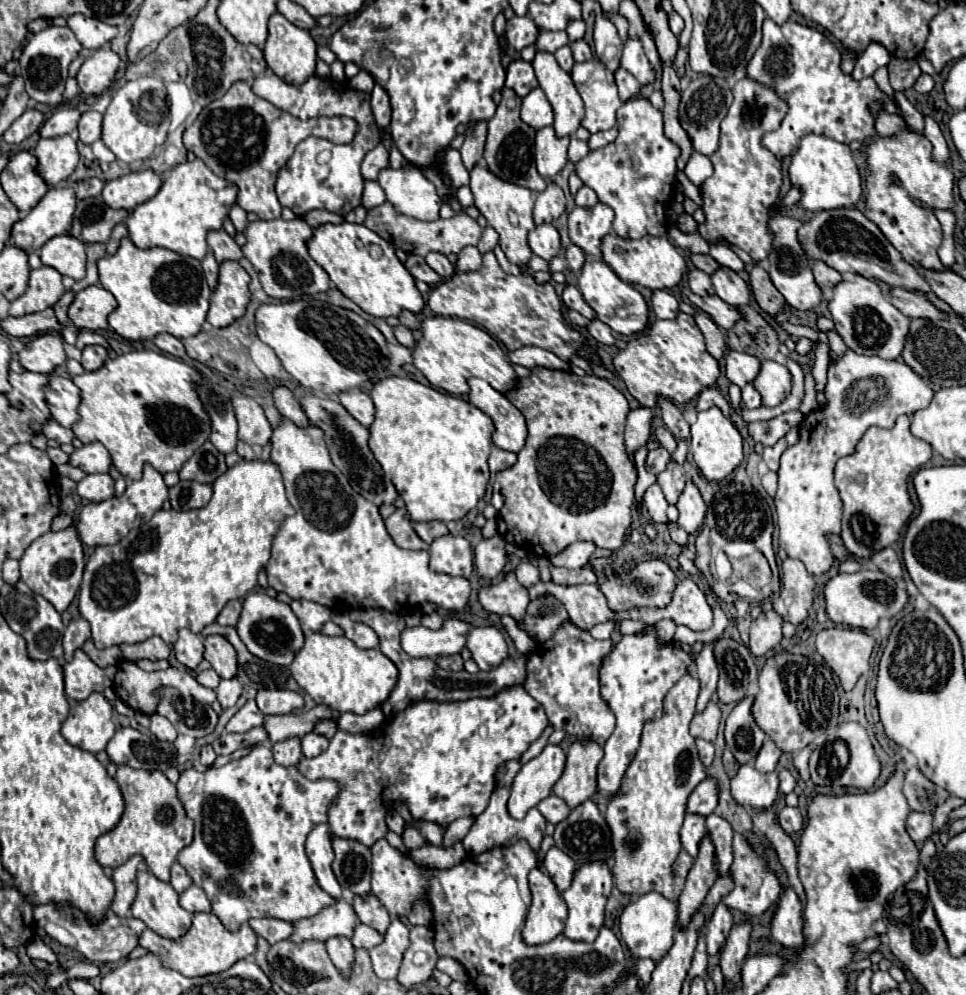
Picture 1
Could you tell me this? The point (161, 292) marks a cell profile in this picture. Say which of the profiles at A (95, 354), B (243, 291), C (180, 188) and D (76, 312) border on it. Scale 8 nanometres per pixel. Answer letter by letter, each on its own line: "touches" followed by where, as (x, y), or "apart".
A: apart
B: touches (208, 306)
C: touches (163, 247)
D: touches (115, 301)

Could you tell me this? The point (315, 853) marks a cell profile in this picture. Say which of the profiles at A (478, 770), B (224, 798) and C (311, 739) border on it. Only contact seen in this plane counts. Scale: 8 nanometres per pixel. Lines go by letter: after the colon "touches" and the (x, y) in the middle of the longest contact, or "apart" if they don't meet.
A: touches (329, 830)
B: touches (311, 864)
C: apart

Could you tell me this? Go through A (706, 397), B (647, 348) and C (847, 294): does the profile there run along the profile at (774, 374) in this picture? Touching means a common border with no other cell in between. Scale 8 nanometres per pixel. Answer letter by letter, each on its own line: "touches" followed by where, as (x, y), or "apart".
A: apart
B: apart
C: apart

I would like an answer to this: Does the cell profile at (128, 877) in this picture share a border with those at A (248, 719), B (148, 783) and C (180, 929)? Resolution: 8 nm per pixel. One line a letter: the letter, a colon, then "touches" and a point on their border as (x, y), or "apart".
A: apart
B: touches (131, 857)
C: touches (136, 889)

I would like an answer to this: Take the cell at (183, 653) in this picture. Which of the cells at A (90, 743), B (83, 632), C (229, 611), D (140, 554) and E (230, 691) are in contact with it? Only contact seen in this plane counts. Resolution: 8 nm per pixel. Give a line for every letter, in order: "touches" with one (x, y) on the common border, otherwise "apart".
A: apart
B: apart
C: apart
D: touches (187, 629)
E: apart

